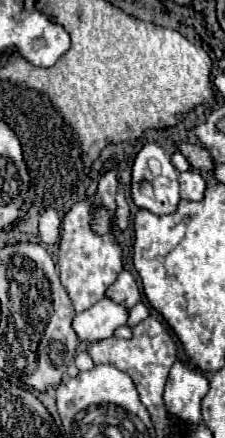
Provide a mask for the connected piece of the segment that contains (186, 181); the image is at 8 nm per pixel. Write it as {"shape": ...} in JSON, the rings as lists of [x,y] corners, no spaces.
{"shape":[[[197,171],[181,173],[179,183],[181,183],[181,197],[183,199],[189,199],[189,201],[201,201],[203,199],[207,183]]]}

